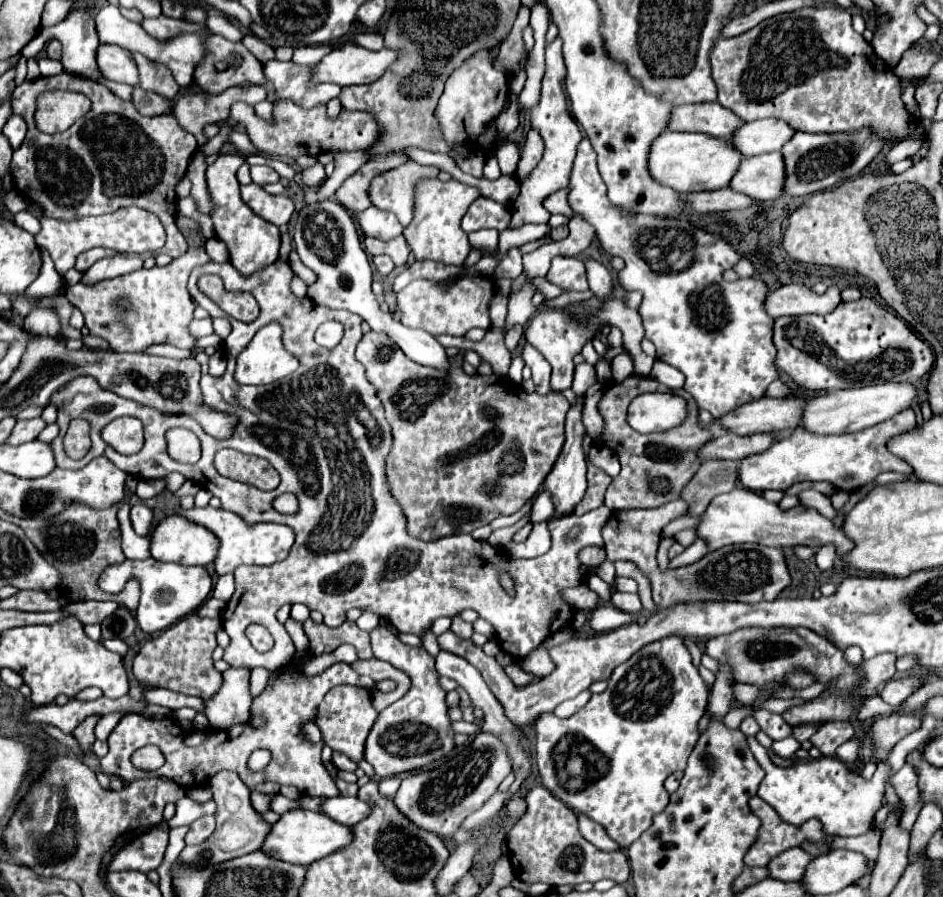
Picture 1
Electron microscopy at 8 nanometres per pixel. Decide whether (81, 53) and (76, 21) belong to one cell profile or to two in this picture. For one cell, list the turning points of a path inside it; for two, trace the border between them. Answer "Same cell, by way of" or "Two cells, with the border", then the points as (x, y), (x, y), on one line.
Same cell, by way of (79, 54)

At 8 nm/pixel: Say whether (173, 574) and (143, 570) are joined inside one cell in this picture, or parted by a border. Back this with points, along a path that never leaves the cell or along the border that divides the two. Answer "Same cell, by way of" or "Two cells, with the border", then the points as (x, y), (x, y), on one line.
Same cell, by way of (158, 576)

